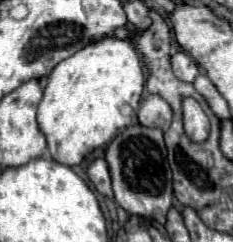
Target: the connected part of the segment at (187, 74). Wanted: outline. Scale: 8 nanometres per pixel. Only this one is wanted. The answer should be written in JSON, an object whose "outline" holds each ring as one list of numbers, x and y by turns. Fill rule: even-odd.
{"outline":[[177,52,175,56,171,56,171,66,173,66,173,74,183,82,193,82,199,74,197,62,187,52]]}

